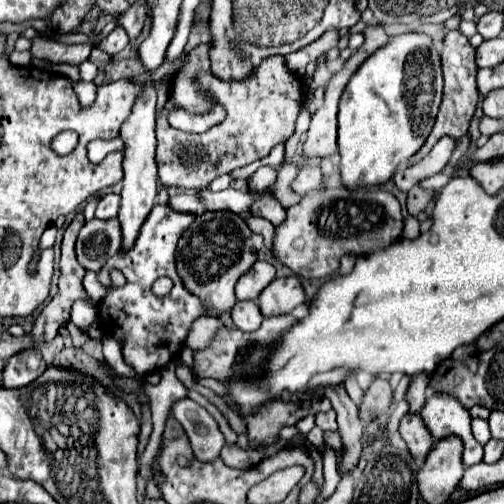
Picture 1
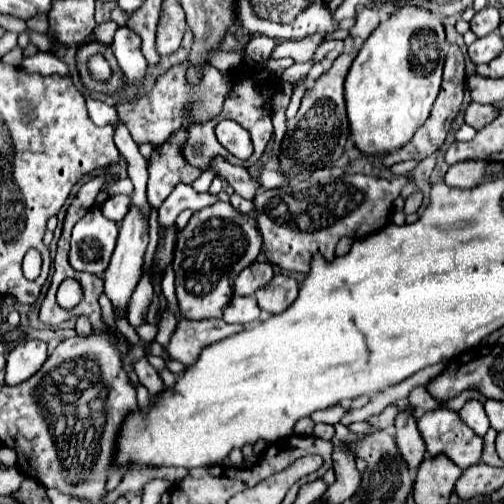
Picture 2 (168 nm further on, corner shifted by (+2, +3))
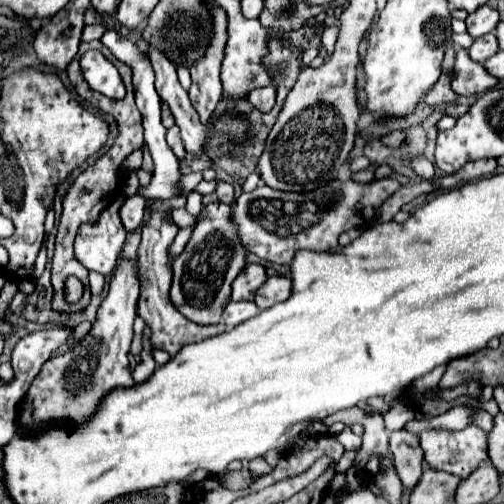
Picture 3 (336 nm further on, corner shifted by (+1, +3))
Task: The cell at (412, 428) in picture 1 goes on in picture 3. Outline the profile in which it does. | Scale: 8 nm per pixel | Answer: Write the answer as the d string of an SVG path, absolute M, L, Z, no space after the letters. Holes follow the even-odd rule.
M405 429L395 431L389 439L389 449L393 457L393 467L405 489L413 489L423 475L423 453L419 437L405 433Z

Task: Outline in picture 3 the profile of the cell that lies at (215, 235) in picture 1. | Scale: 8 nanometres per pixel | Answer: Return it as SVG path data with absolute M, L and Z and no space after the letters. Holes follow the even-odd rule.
M211 203L201 209L197 225L183 253L173 261L173 285L171 301L175 309L193 323L213 325L221 321L221 313L231 297L231 283L245 267L245 249L237 237L233 237L233 225L229 225L231 207L225 203Z

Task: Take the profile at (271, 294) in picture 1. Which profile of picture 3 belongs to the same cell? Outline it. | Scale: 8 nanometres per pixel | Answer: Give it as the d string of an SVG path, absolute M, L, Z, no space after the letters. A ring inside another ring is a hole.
M273 275L257 291L255 303L259 309L269 309L269 307L289 299L289 295L291 295L291 279L283 277L283 275Z

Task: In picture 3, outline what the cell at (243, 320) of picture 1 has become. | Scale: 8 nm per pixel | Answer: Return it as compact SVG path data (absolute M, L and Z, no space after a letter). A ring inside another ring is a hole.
M229 301L223 311L223 323L227 325L227 329L231 329L231 327L235 327L255 315L259 315L259 309L253 301L239 301L239 303Z

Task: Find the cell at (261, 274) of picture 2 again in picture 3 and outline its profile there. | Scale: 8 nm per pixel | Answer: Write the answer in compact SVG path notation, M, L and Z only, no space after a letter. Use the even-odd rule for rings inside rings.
M245 265L245 269L237 275L233 281L233 301L245 301L245 299L255 299L257 289L265 283L265 267L263 265Z

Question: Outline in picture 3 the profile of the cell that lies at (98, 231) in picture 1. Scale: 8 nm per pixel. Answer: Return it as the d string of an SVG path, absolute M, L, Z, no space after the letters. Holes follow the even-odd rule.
M125 195L115 196L103 209L95 225L81 225L81 233L75 241L75 253L89 271L109 275L117 267L117 259L127 237L119 217L119 209L125 198Z

